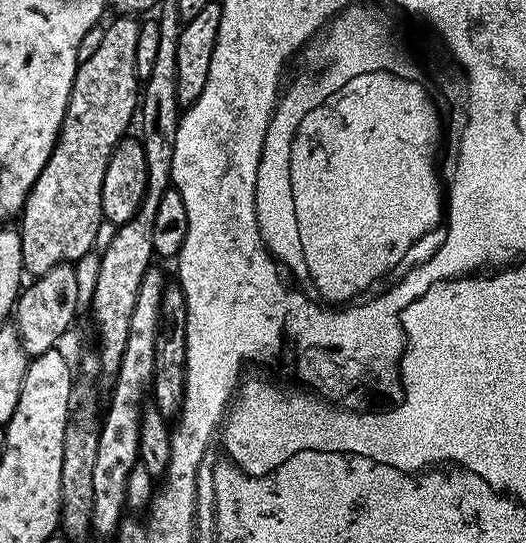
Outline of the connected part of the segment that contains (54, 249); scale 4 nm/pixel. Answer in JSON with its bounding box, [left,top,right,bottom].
[18,16,139,278]

